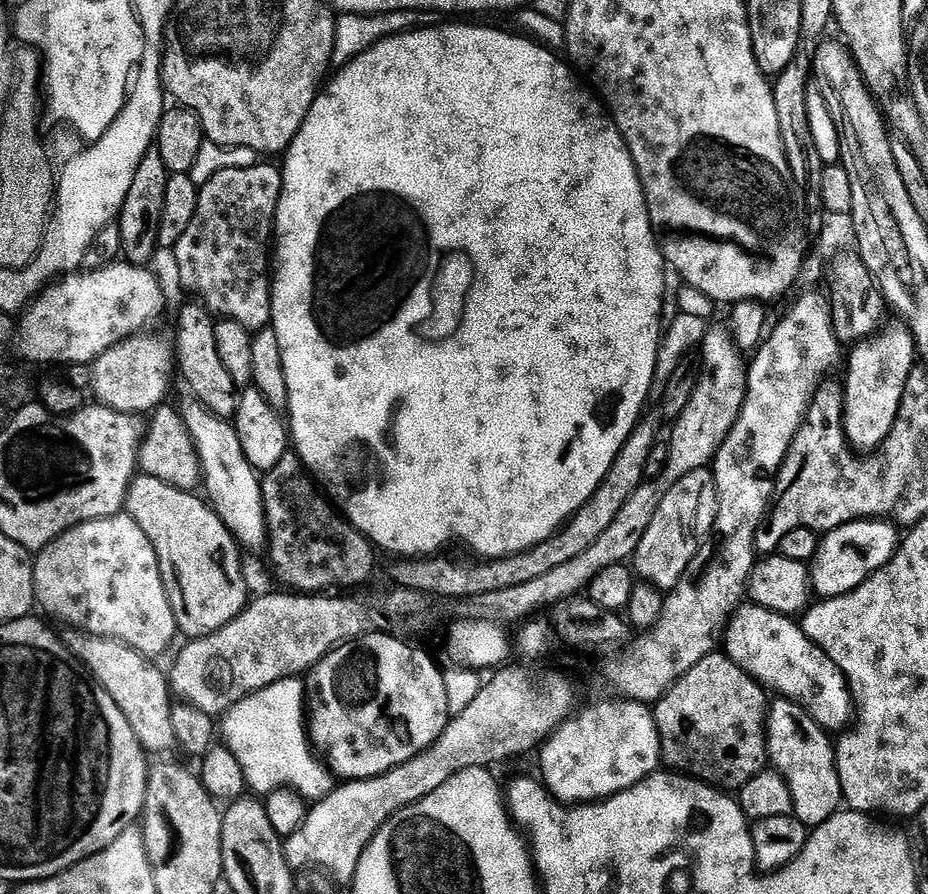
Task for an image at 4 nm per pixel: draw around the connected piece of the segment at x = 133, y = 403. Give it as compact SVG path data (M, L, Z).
M137 334L120 341L110 350L106 350L100 359L93 360L91 394L95 399L119 412L148 414L161 407L168 396L168 387L172 384L172 371L178 368L174 359L174 348L160 336Z

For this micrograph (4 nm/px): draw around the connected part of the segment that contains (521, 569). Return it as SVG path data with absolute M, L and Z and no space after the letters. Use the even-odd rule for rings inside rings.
M658 408L649 409L636 424L626 446L613 462L610 474L603 480L602 486L595 492L594 497L590 498L590 502L582 510L576 512L555 535L530 551L496 560L473 560L474 562L470 564L464 560L455 563L444 554L423 557L425 564L432 564L432 568L424 572L424 576L428 576L428 588L425 588L423 593L433 597L466 598L469 596L469 598L475 598L484 593L494 593L500 589L536 579L556 566L576 558L578 554L584 553L598 540L611 522L614 522L614 518L618 516L630 495L636 492L645 481L649 456L661 439L662 426L664 426L663 411Z

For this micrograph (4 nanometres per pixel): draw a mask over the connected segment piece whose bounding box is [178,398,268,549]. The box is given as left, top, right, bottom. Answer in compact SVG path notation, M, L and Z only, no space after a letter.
M188 398L184 405L179 405L178 411L188 427L190 438L196 443L202 488L208 491L211 507L245 549L263 549L268 543L268 524L264 520L264 496L260 493L262 480L250 462L246 462L246 454L242 454L242 442L238 442L235 423L215 416L195 398Z

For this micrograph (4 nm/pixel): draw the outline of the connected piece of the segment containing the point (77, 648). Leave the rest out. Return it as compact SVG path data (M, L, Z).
M79 630L71 633L66 643L76 655L76 659L88 669L96 679L118 702L118 710L126 714L126 722L130 722L130 730L140 739L140 744L149 753L164 752L167 748L177 747L176 731L172 721L174 693L170 687L169 677L160 668L155 668L149 657L143 656L121 640L111 640L105 636L85 634Z

